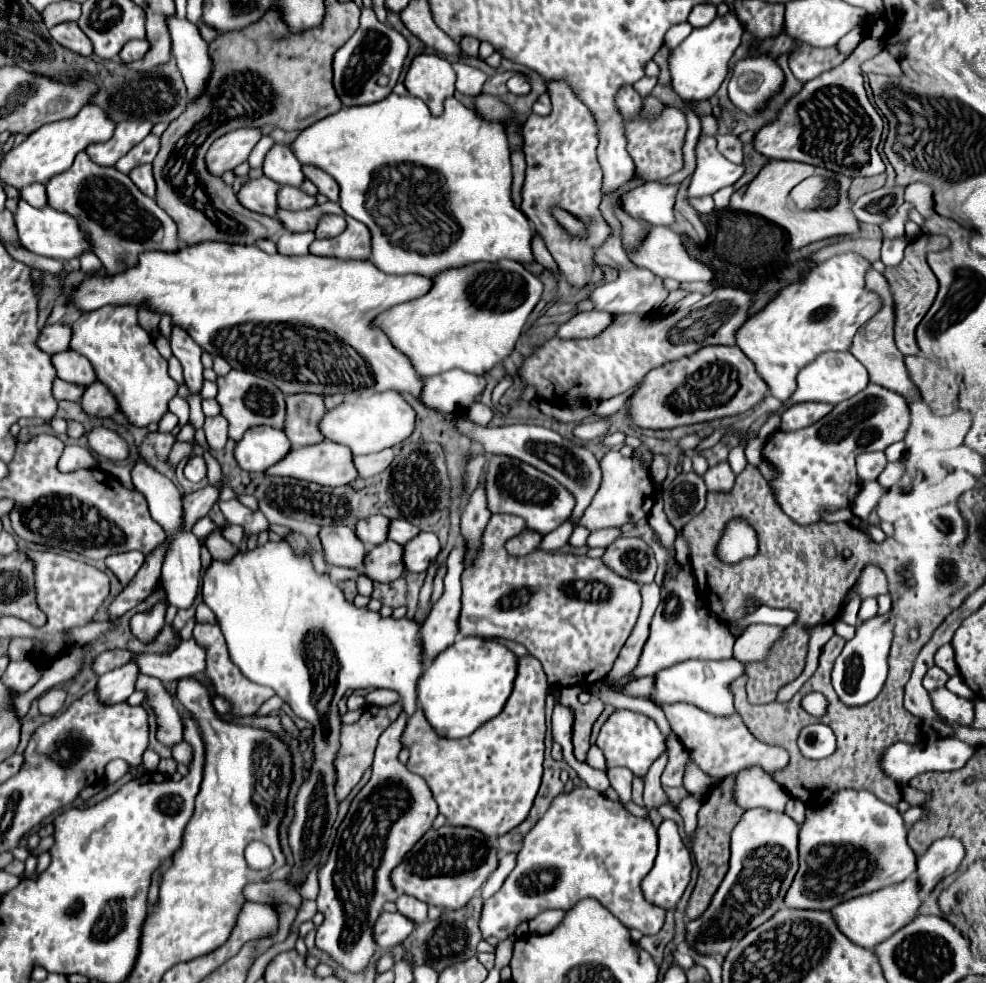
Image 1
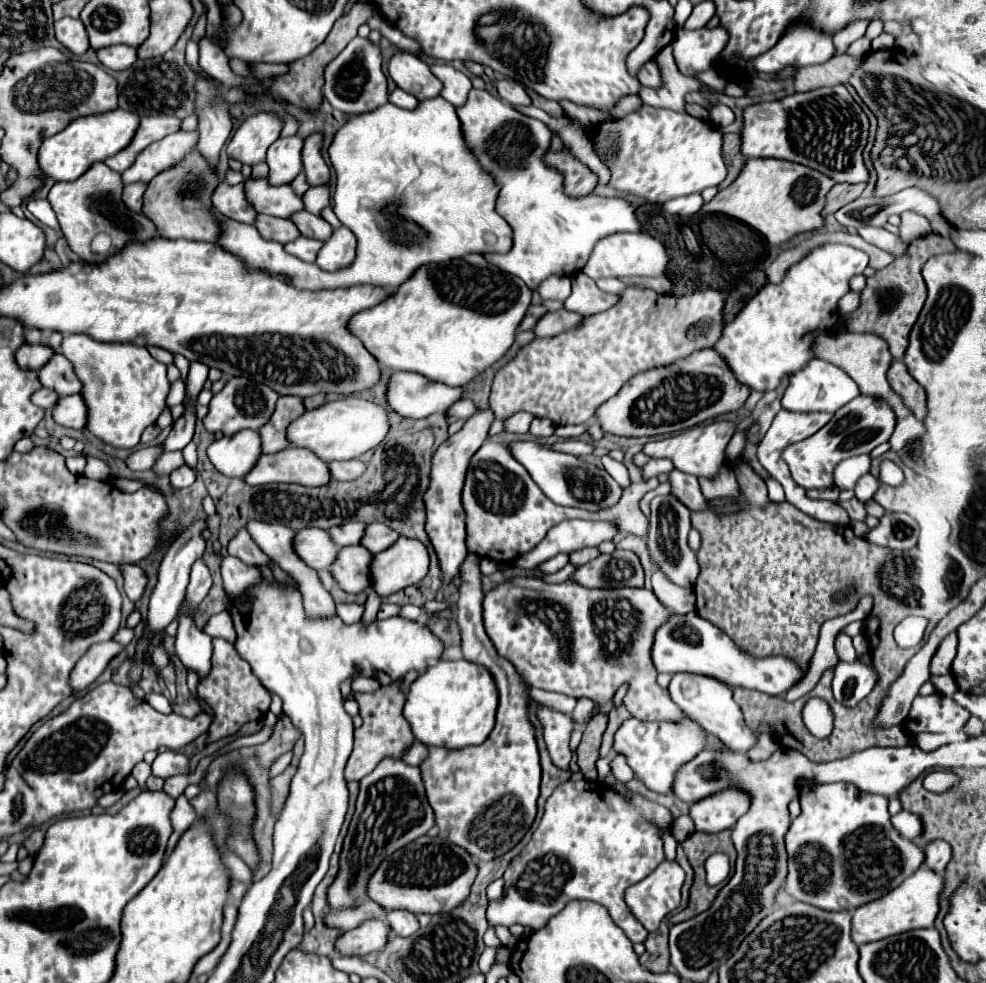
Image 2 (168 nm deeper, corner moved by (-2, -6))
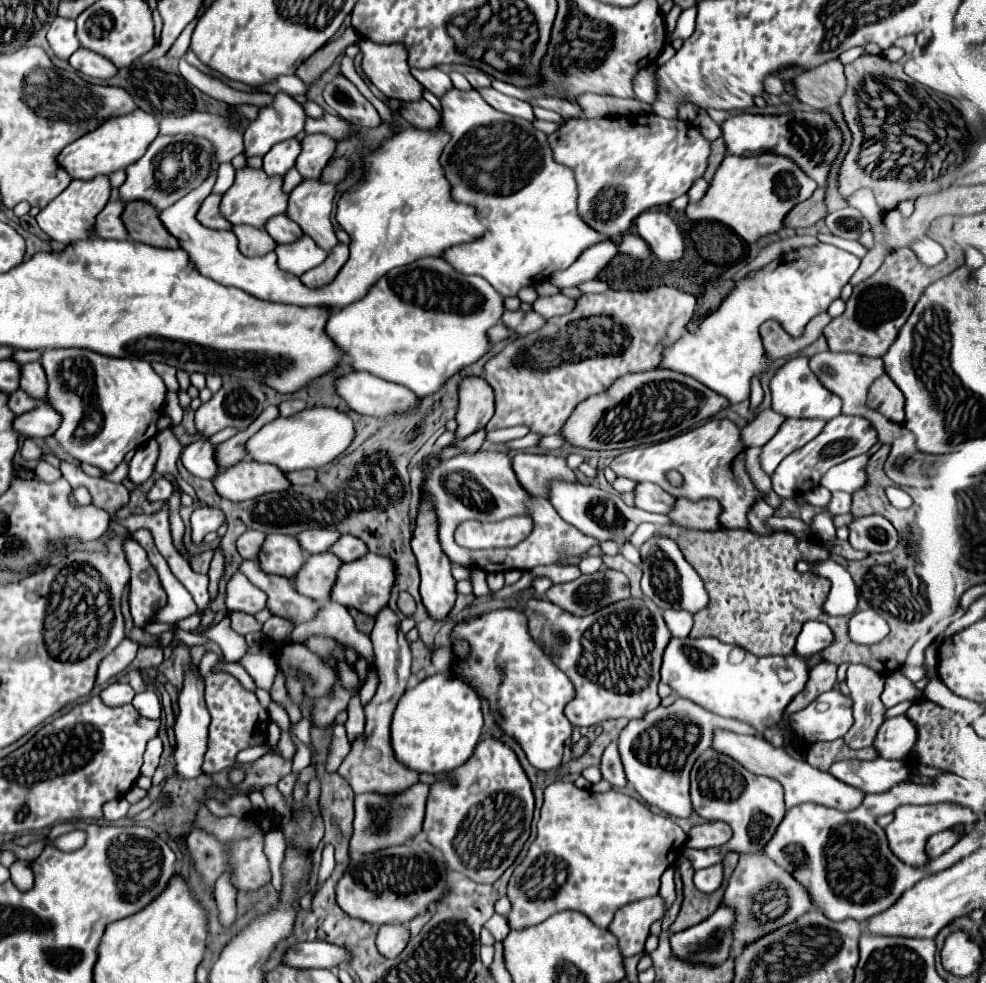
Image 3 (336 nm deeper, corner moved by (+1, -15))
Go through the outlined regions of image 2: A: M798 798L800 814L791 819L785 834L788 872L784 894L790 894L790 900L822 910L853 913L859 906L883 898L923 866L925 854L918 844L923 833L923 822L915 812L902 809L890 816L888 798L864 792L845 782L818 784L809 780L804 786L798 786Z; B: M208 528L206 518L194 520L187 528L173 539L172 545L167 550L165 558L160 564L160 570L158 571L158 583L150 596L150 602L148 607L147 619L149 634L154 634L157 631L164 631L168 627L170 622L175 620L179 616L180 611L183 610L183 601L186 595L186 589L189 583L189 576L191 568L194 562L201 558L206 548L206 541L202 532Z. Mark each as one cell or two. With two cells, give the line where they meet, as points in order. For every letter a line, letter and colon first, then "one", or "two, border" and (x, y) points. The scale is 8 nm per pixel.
A: two, border (891, 816), (890, 821), (893, 827), (906, 839), (917, 842)
B: one

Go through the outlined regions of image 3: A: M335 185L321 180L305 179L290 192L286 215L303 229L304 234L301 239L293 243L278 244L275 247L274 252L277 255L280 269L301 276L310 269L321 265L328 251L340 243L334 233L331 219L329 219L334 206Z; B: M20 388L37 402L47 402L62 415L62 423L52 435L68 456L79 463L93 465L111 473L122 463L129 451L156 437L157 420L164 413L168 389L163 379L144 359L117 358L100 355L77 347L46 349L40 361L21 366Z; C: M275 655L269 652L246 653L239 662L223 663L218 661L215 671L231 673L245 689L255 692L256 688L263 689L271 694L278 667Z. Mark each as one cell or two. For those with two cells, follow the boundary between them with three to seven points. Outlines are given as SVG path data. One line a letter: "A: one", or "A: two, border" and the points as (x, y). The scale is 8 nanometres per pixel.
A: two, border (304, 234), (307, 234), (327, 252)
B: two, border (40, 361), (48, 384), (46, 401)
C: two, border (239, 662), (249, 675), (257, 687)

